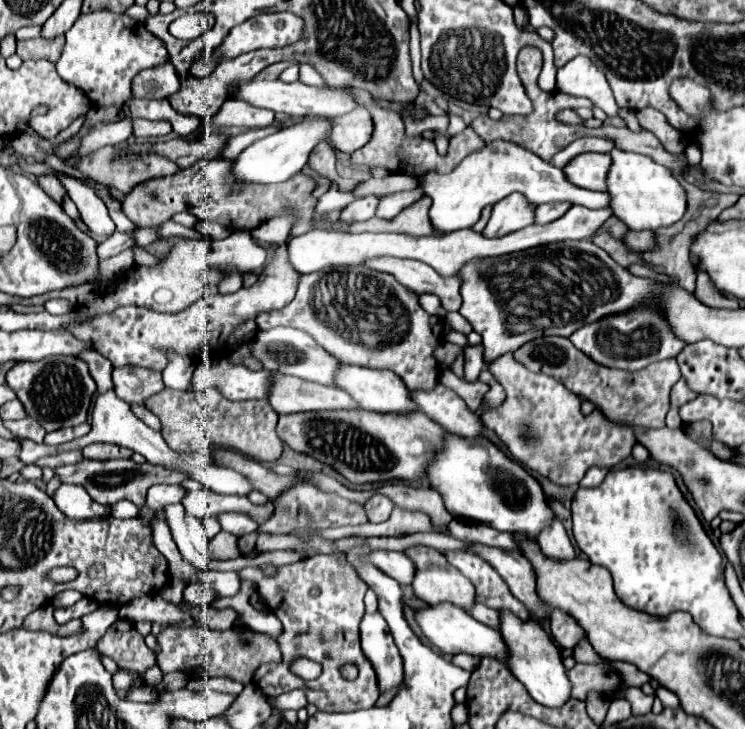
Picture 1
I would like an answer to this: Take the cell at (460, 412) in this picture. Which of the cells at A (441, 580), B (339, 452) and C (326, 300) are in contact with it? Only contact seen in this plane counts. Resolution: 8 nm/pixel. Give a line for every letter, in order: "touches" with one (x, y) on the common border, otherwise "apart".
A: apart
B: touches (432, 419)
C: touches (424, 388)

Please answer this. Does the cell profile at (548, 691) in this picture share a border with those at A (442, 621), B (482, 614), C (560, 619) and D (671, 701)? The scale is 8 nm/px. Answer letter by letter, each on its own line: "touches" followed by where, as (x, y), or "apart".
A: touches (504, 645)
B: touches (499, 621)
C: touches (555, 641)
D: apart

